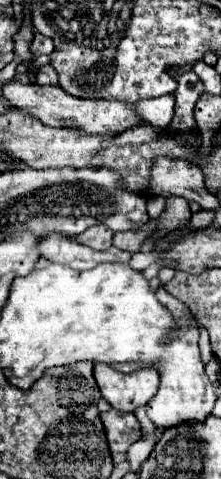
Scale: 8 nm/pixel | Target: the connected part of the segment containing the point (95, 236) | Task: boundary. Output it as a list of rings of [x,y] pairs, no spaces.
[[[99,225],[99,227],[91,227],[87,229],[85,233],[81,233],[79,237],[73,237],[73,241],[79,241],[81,245],[87,245],[95,251],[103,251],[103,249],[109,249],[111,247],[111,241],[113,241],[113,231]]]

